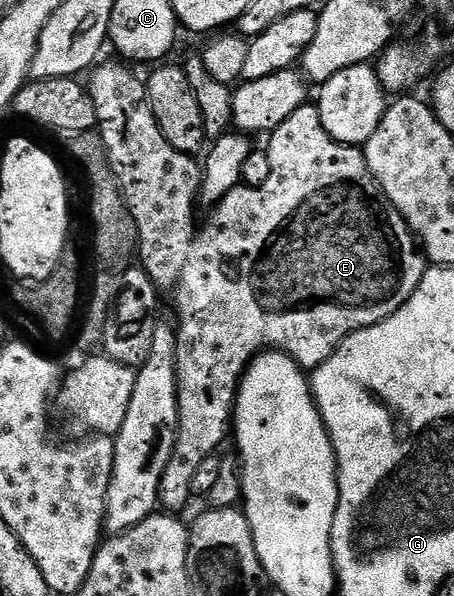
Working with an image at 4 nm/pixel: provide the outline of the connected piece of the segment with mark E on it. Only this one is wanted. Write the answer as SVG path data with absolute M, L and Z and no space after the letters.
M106 62L95 65L89 71L88 89L92 100L98 105L98 125L96 127L104 140L106 154L114 168L114 175L118 178L118 185L126 198L128 208L136 220L138 229L138 258L141 269L154 281L159 291L174 290L174 310L178 313L176 329L178 343L176 344L176 368L178 369L178 439L175 442L174 454L164 468L163 478L159 484L158 501L161 509L166 512L182 512L190 502L190 489L194 486L194 477L198 469L214 454L214 449L225 440L226 434L231 433L232 419L234 417L234 403L238 401L238 386L242 383L242 375L251 362L263 351L278 351L290 355L291 360L298 363L307 372L317 371L332 356L332 352L352 332L363 330L369 326L380 324L386 318L392 317L418 290L420 280L428 269L428 259L420 249L414 234L410 231L400 212L388 200L388 196L380 188L380 184L372 176L366 163L366 155L357 146L349 146L337 142L324 128L320 120L317 105L307 104L296 108L284 124L280 124L269 135L270 146L268 153L272 160L272 172L262 186L239 185L224 200L213 207L206 227L199 234L194 234L194 202L200 198L200 162L197 157L176 152L168 140L164 140L164 132L160 132L160 124L156 124L156 116L152 112L150 102L146 98L146 84L140 77L137 78L129 65L118 62Z

